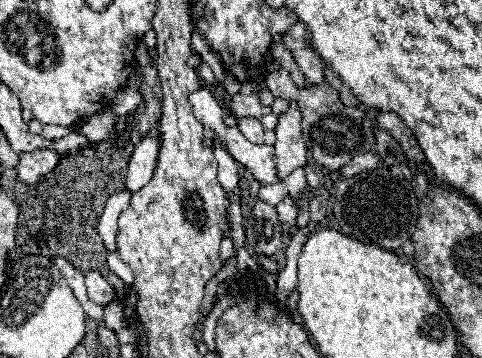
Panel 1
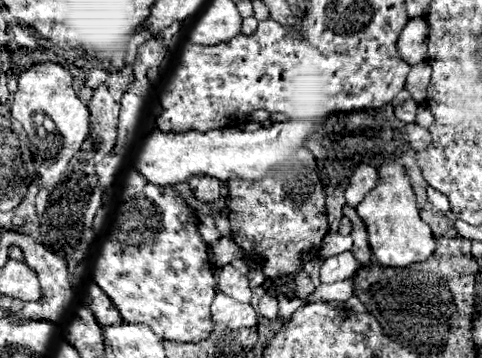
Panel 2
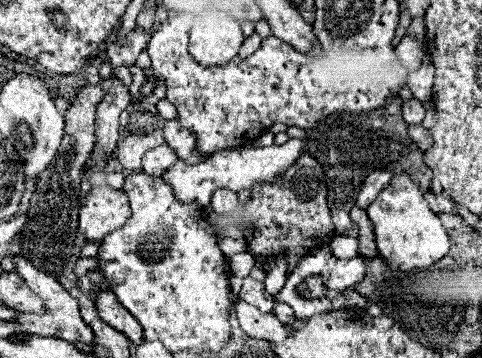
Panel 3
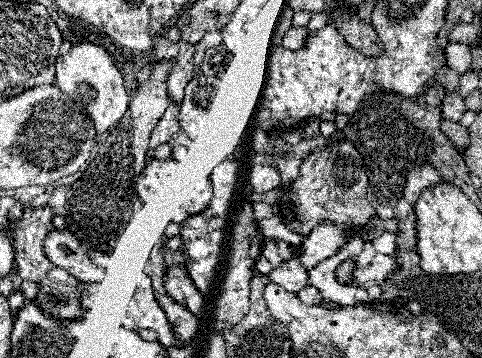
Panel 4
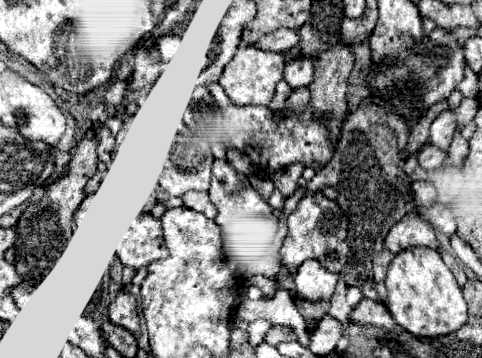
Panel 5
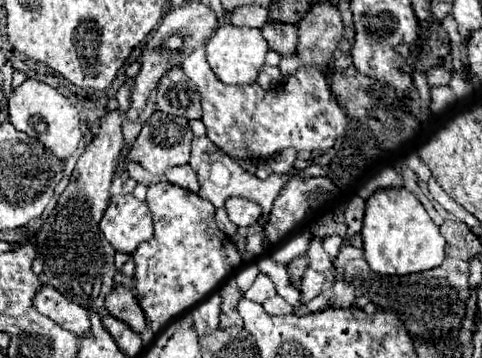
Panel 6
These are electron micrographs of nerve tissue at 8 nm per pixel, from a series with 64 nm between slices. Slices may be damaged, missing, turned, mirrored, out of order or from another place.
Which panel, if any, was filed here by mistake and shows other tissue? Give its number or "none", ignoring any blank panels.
1

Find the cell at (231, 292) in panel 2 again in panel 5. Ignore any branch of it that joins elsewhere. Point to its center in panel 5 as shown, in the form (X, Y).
(278, 334)

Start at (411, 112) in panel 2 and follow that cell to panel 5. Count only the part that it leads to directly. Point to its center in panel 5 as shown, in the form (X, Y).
(429, 159)

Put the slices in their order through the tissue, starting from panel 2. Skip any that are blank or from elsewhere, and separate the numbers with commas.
2, 3, 4, 6, 5

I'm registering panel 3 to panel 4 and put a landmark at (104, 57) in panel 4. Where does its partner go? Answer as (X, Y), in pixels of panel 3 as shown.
(37, 91)

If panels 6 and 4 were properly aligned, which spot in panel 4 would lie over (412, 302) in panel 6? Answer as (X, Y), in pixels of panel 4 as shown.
(459, 304)

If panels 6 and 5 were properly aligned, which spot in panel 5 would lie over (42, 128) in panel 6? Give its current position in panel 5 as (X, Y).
(28, 126)

